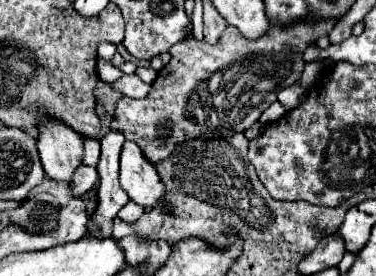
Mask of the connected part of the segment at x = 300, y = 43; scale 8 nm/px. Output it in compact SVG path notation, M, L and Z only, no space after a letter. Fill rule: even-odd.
M337 19L291 27L271 25L267 37L257 41L245 41L233 27L223 31L217 45L183 39L169 49L171 61L159 71L145 99L121 97L117 101L111 129L121 131L127 141L135 141L151 165L167 159L173 153L173 145L203 137L227 139L243 133L277 101L275 95L281 89L301 79L305 67L301 53L319 35L327 35L335 23Z

